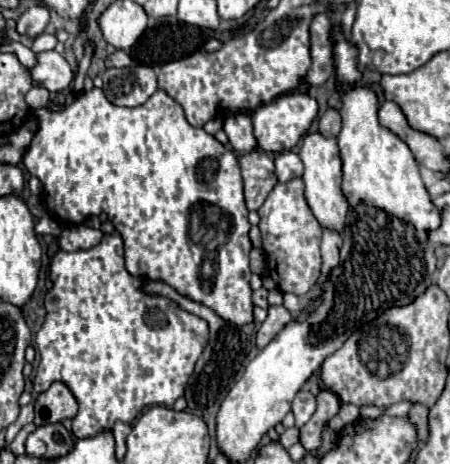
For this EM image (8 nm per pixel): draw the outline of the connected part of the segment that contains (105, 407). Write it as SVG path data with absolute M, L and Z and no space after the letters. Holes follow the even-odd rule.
M119 234L103 236L101 244L93 246L95 254L89 256L87 250L57 252L51 262L51 282L53 288L45 296L47 318L41 326L41 338L37 332L37 350L41 354L41 364L35 376L35 392L45 392L55 380L69 386L77 398L79 412L73 420L75 438L93 438L105 430L113 430L115 422L131 424L139 412L147 406L161 404L173 406L173 402L183 396L187 380L193 372L197 358L201 356L205 342L209 340L207 322L181 310L175 302L167 298L141 294L141 280L133 278L123 264L123 240ZM131 298L133 306L127 304Z

